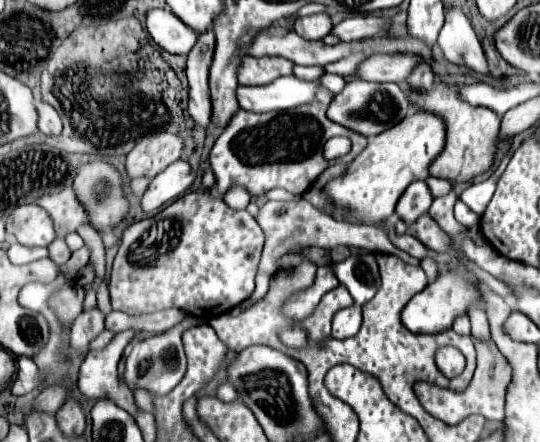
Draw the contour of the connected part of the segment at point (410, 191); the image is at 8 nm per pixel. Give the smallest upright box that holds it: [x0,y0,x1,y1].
[396,182,432,224]

